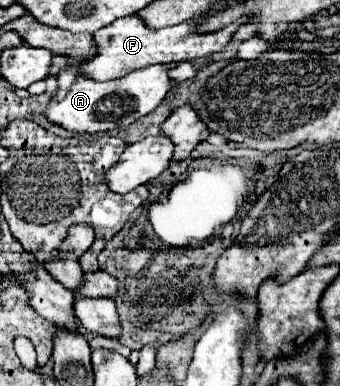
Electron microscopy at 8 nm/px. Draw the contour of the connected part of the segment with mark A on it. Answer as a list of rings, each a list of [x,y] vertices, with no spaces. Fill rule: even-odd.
[[[83,61],[67,65],[63,71],[59,71],[57,93],[51,97],[45,109],[45,117],[49,123],[55,123],[77,135],[95,135],[123,129],[135,119],[151,113],[173,87],[163,65],[151,65],[113,81],[91,81],[79,73],[81,63]]]

